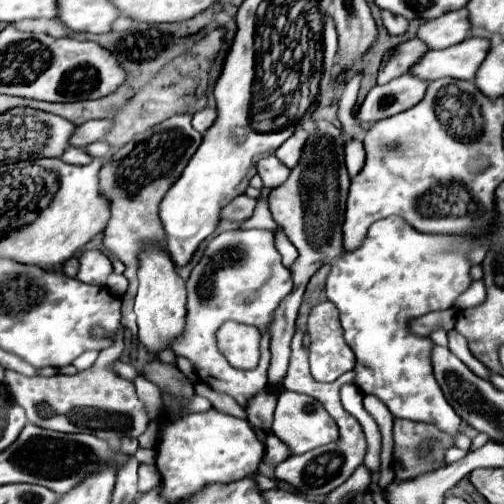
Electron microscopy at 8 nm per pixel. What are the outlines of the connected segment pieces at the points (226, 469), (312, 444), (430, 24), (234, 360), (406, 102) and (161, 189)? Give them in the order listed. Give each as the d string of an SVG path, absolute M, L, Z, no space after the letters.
M212 408L206 414L176 412L174 418L164 424L156 452L156 466L162 476L162 496L166 502L176 502L206 484L226 484L258 472L258 464L264 456L264 444L248 420L220 414Z
M284 390L278 398L278 406L274 412L274 434L290 446L292 454L304 454L308 450L314 450L318 446L330 444L338 440L338 426L326 412L326 408L314 400L312 396Z
M462 8L462 10L446 12L444 16L424 22L418 28L416 38L422 40L428 48L448 48L452 44L466 40L468 34L470 34L468 10Z
M226 322L218 330L218 348L236 368L255 368L260 359L259 342L262 332L256 326Z
M402 74L384 86L374 86L358 110L358 120L372 124L416 106L428 90L428 82Z
M176 114L152 126L150 130L140 132L126 146L118 148L116 154L100 170L102 192L112 202L112 216L108 220L108 226L104 228L104 246L126 264L124 276L130 280L128 292L124 294L124 300L122 300L122 326L128 328L133 334L131 359L137 357L139 346L136 314L132 310L136 288L138 288L138 278L136 278L138 250L142 242L146 240L164 238L162 220L160 220L160 202L166 196L166 192L174 186L174 182L180 178L190 156L196 152L196 148L202 142L202 134L192 128L190 120L192 120L190 114Z

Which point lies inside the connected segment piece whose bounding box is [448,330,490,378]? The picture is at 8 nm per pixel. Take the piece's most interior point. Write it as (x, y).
(456, 343)

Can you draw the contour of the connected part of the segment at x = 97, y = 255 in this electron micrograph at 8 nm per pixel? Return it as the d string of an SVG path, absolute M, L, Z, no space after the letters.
M86 250L80 254L78 260L80 260L78 280L96 286L106 284L106 278L112 274L112 264L106 254L102 254L100 250Z

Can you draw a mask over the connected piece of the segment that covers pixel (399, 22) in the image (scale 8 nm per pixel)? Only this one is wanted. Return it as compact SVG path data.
M380 10L382 12L382 20L384 20L384 26L390 34L404 34L406 28L408 28L408 20L404 16L396 16L388 10Z

